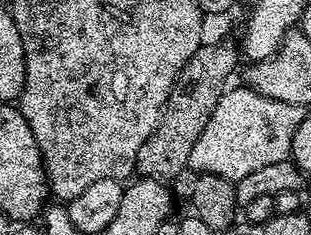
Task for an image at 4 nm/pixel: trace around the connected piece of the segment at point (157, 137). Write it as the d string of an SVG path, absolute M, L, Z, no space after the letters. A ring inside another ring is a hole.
M204 42L192 55L191 60L180 71L175 85L165 102L163 113L159 117L159 125L155 125L155 133L147 137L143 149L139 149L137 166L138 176L146 179L170 181L181 170L189 167L191 149L195 149L195 141L203 134L207 121L211 121L211 113L215 113L215 105L219 105L219 97L227 89L227 81L234 71L241 53L236 42L209 43Z

